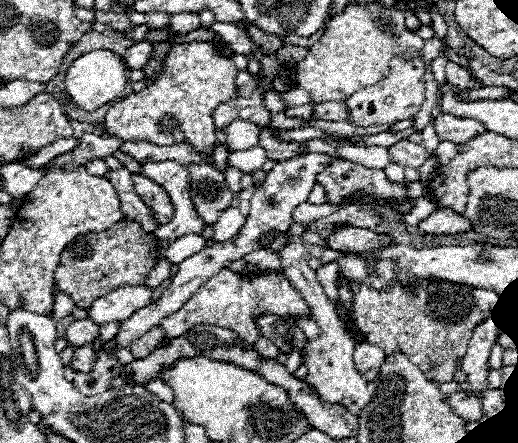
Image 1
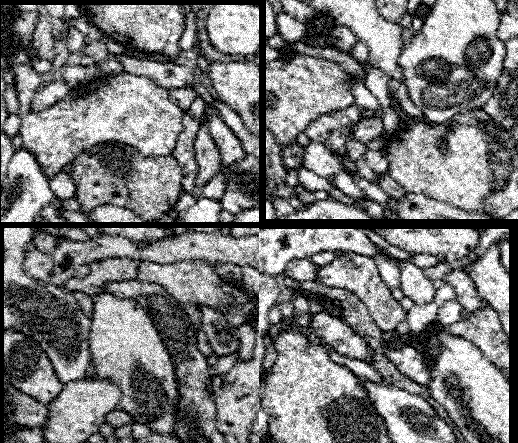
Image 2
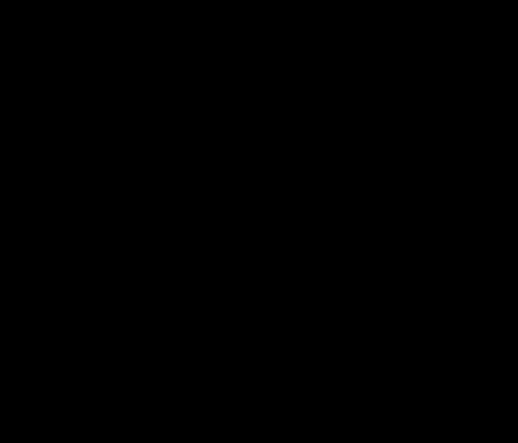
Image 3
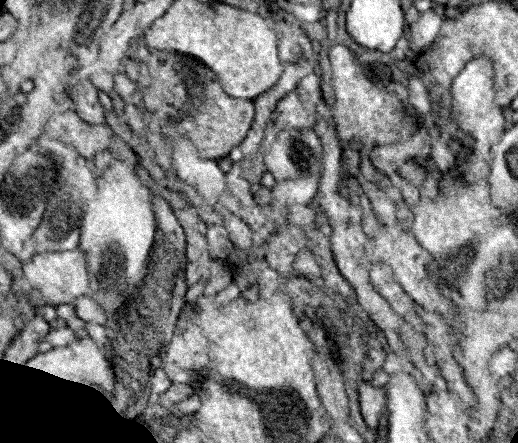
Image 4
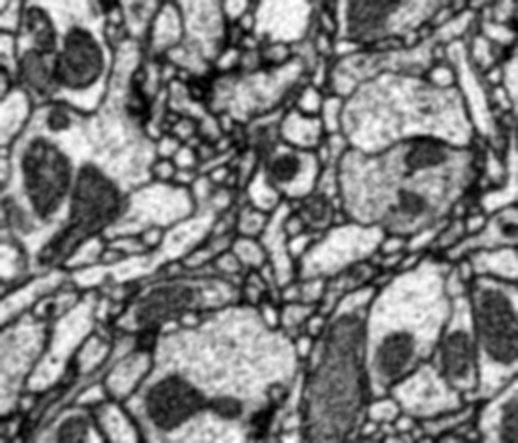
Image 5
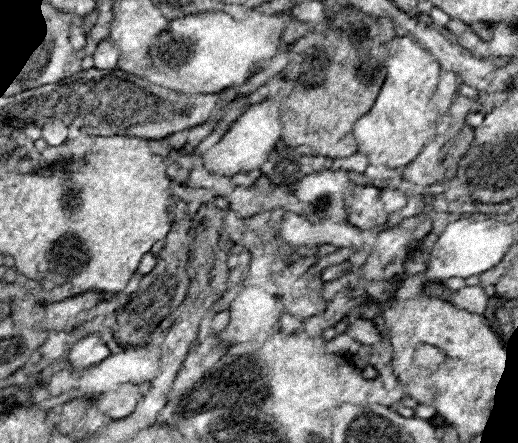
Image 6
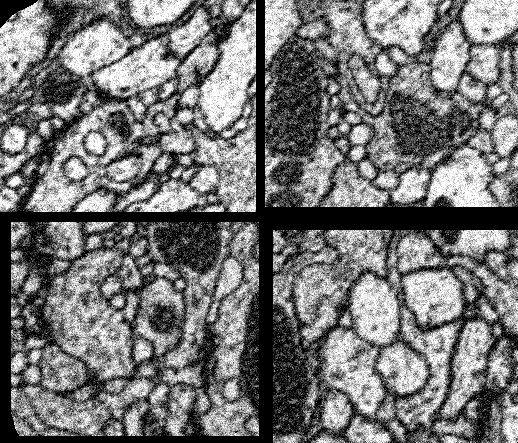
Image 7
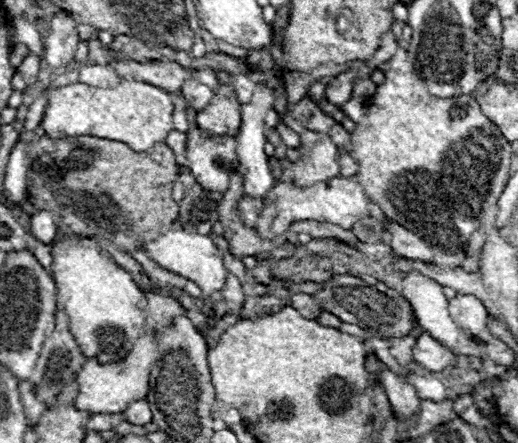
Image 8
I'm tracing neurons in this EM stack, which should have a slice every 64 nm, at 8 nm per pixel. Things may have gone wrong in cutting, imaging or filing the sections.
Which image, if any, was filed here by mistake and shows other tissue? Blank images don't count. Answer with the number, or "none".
7

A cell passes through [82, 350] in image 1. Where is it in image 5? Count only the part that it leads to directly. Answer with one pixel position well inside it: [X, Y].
[508, 229]

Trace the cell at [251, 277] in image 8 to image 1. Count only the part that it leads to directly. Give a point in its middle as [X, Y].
[306, 214]

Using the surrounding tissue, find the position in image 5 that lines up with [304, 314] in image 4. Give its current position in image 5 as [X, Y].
[198, 308]

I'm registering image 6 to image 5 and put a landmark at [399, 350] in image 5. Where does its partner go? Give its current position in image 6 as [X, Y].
[170, 53]

